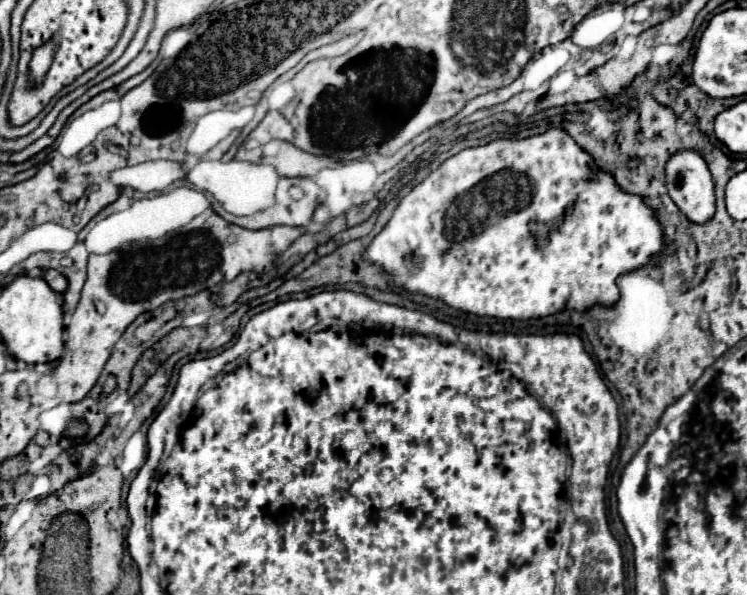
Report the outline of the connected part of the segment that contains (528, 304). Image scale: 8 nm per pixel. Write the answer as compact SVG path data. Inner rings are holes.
M549 128L543 134L529 136L523 140L493 140L483 146L465 148L459 154L447 158L437 170L433 170L423 182L415 184L413 190L397 204L393 210L389 222L385 228L371 240L371 244L361 252L361 258L369 264L379 266L391 276L391 284L411 292L411 294L425 294L431 298L443 300L447 306L455 310L463 310L467 314L475 316L493 316L493 318L511 318L511 320L531 320L531 318L543 318L557 312L571 309L577 312L589 310L595 304L599 306L613 306L619 300L619 288L615 284L617 276L633 272L645 264L657 264L659 256L665 252L667 242L663 234L663 226L659 224L655 210L649 208L643 202L643 196L623 192L615 178L611 174L601 172L601 176L595 176L597 170L589 170L589 162L593 158L565 132L559 128ZM551 220L559 220L559 228L549 232L547 242L543 242L539 236L533 236L533 224L549 224Z

